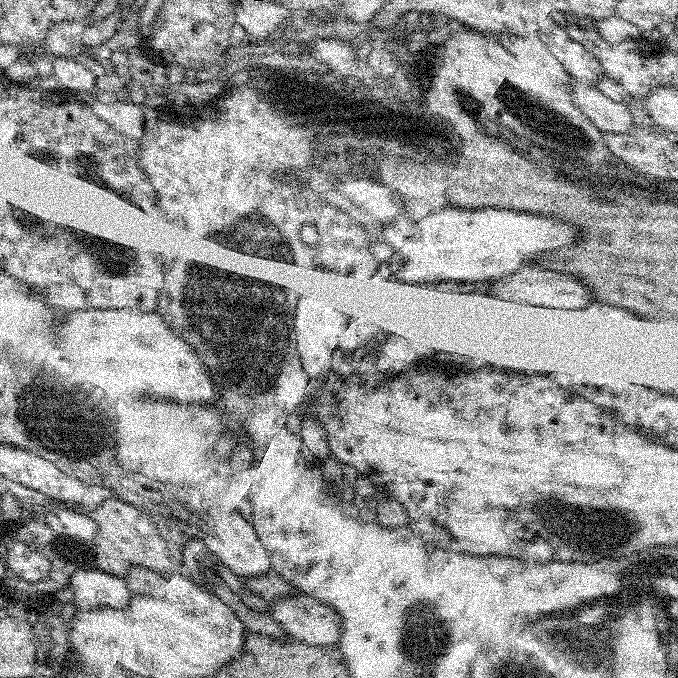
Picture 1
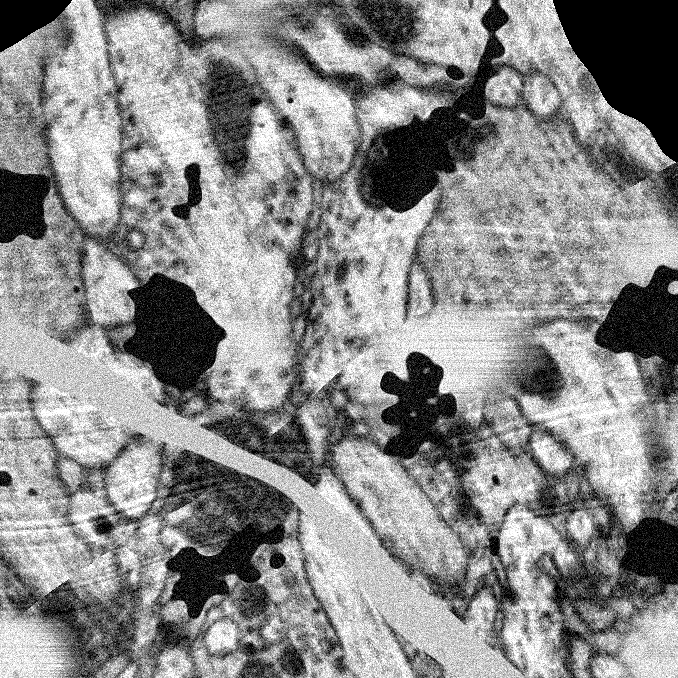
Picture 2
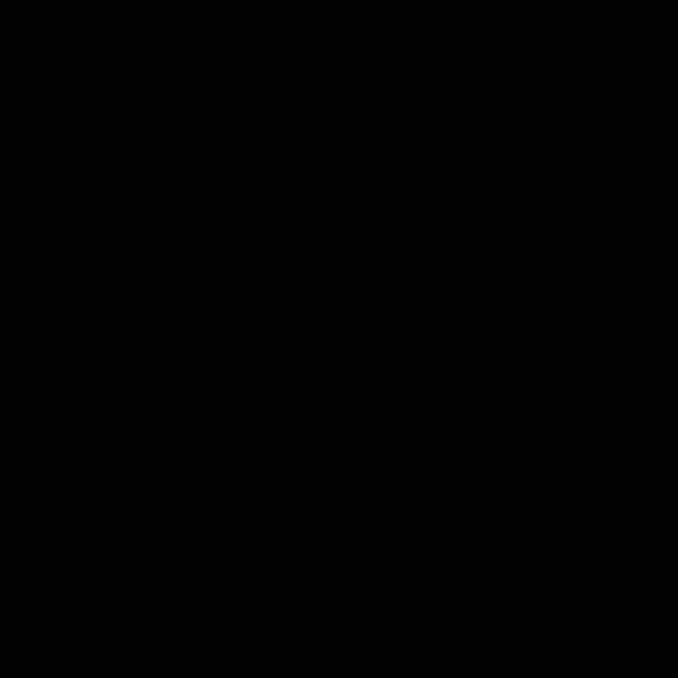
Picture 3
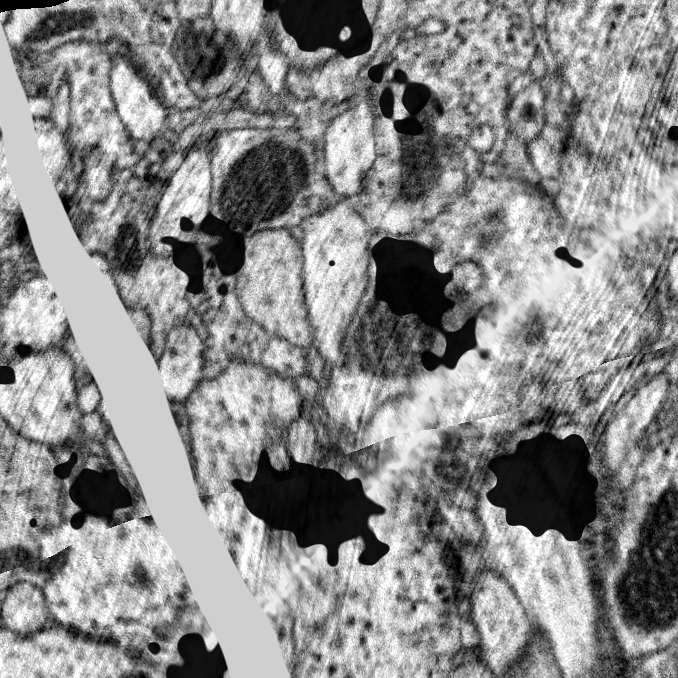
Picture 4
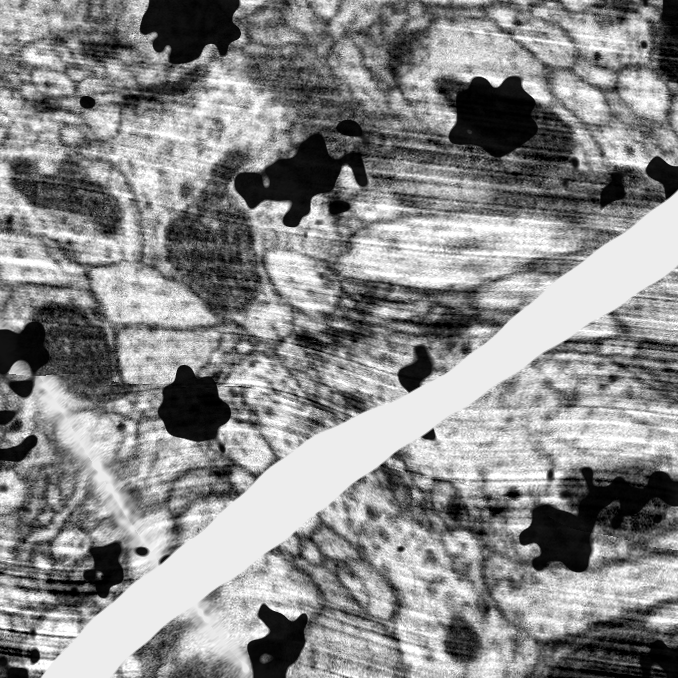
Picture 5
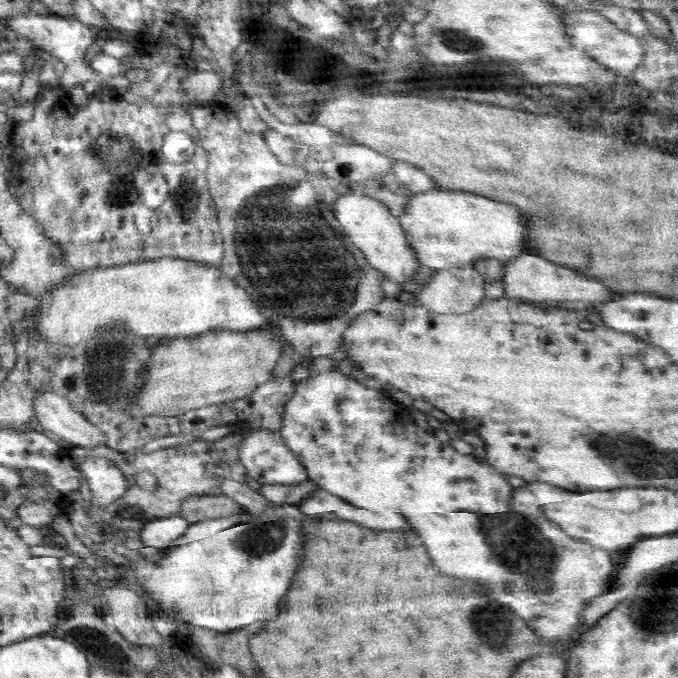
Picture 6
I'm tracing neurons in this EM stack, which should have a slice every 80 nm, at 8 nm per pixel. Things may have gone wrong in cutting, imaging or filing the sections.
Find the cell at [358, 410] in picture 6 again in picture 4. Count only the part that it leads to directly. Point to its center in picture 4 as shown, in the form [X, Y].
[130, 585]

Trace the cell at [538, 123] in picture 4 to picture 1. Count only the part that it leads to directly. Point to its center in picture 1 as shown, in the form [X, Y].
[71, 74]

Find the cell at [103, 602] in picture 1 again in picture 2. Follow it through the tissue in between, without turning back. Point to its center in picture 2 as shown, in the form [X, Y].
[548, 452]

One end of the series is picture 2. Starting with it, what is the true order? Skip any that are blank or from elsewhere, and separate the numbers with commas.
2, 6, 1, 5, 4

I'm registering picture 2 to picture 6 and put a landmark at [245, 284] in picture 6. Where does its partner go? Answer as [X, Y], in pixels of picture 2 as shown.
[287, 507]

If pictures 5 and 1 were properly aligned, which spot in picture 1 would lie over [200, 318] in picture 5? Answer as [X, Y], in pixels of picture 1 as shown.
[212, 389]

